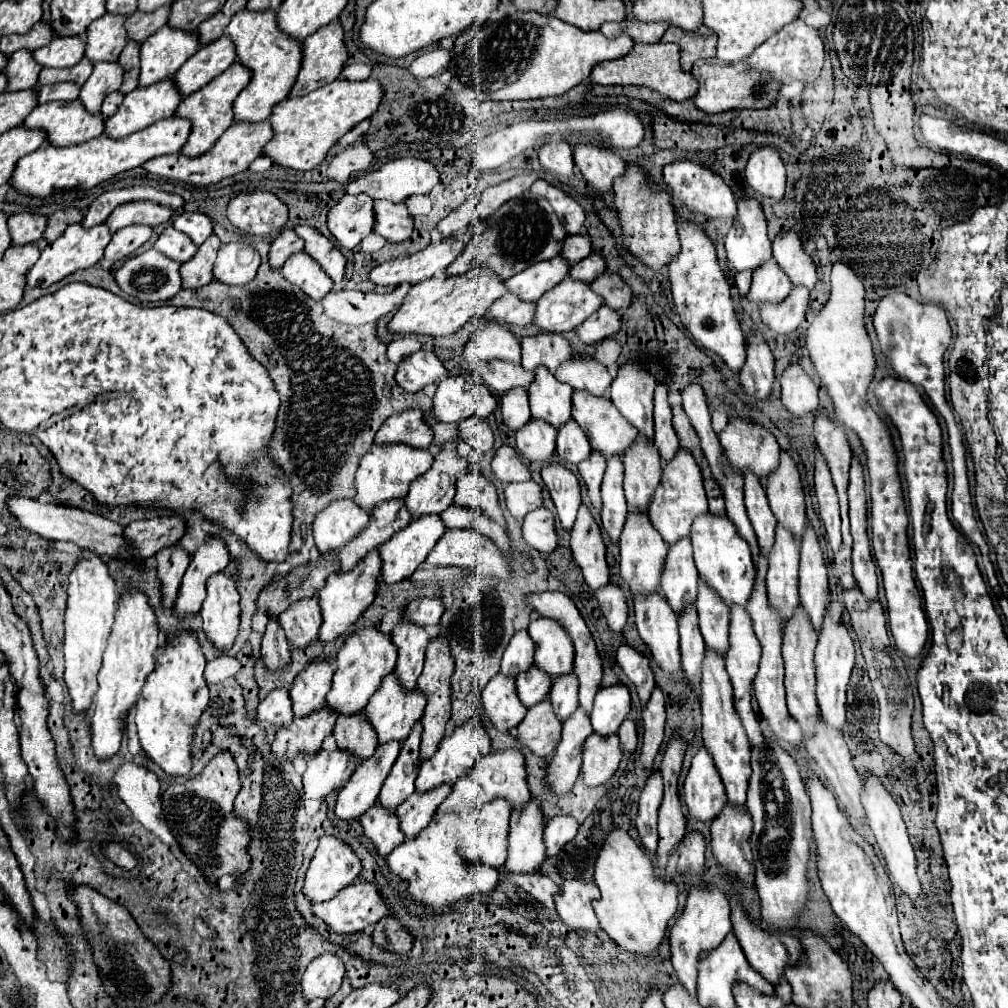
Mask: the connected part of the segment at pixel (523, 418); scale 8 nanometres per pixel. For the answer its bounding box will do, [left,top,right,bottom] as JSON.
[501,390,531,430]

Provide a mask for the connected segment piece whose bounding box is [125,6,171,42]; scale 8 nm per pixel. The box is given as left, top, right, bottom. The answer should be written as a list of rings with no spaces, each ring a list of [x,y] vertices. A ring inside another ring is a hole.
[[[161,6],[159,10],[153,10],[151,14],[143,14],[141,10],[137,10],[125,22],[127,36],[137,42],[147,40],[153,32],[157,32],[169,20],[169,12],[171,12],[171,6]]]

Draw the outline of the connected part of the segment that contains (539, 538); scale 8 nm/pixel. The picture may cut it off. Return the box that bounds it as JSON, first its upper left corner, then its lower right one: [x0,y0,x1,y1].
[523,508,557,552]

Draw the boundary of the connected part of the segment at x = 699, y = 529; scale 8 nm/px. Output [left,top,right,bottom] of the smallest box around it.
[691,512,755,606]

